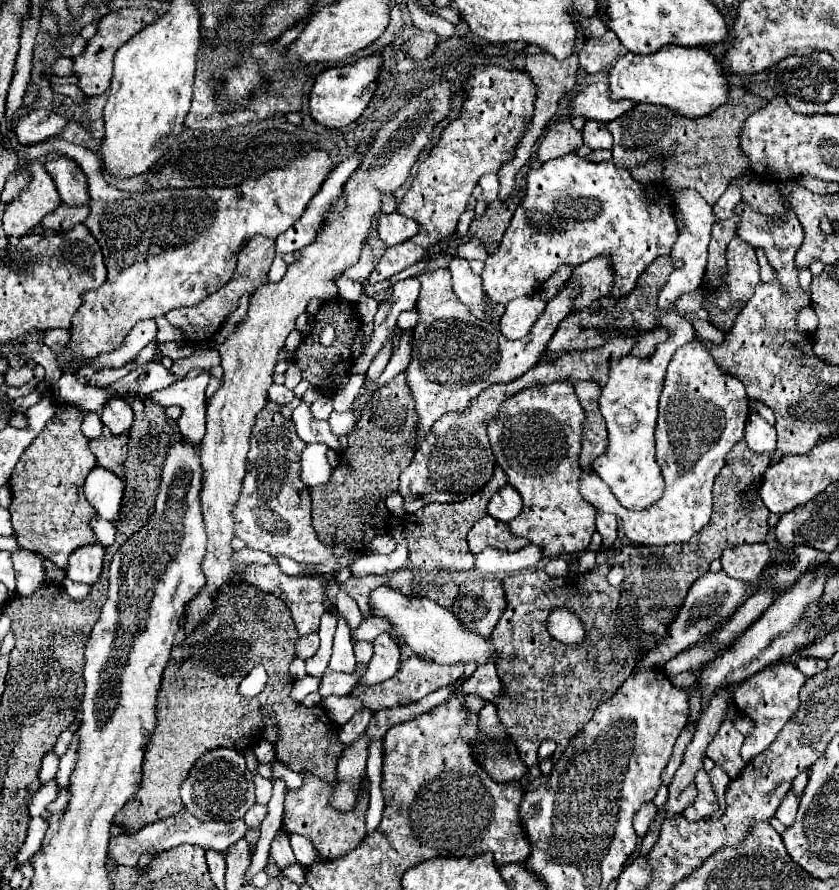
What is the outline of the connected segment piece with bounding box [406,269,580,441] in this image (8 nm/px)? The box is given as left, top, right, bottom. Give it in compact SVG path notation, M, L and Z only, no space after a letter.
M448 269L426 271L418 275L418 281L422 283L416 303L420 321L412 329L414 349L412 361L406 369L406 381L420 417L418 441L426 437L432 423L444 413L464 411L468 403L486 387L512 381L532 369L534 361L538 361L538 353L546 349L554 329L558 329L558 323L572 311L572 301L580 293L580 287L574 281L566 281L562 291L546 305L540 321L534 323L534 329L518 341L508 341L496 323L478 319L464 303L458 301L458 297L454 297Z

